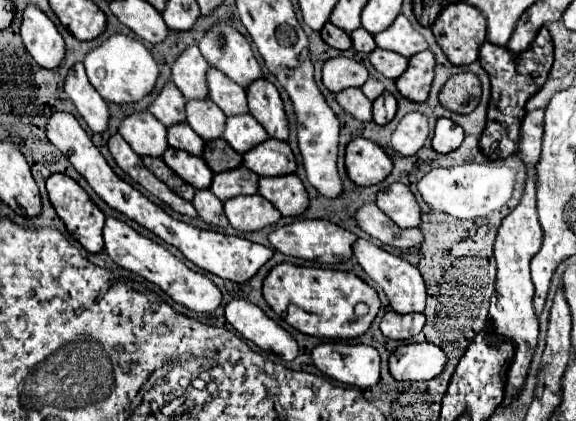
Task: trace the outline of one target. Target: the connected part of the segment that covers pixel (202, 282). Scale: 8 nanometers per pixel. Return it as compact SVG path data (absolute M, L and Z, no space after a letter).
M108 216L106 224L104 224L104 248L108 252L108 256L122 268L136 272L140 276L144 276L146 280L158 284L174 302L194 310L194 312L214 312L220 302L222 302L222 294L216 288L216 284L200 272L190 270L182 260L178 260L174 254L170 254L164 246L152 242L150 238L138 234L134 228L130 228L126 222Z

